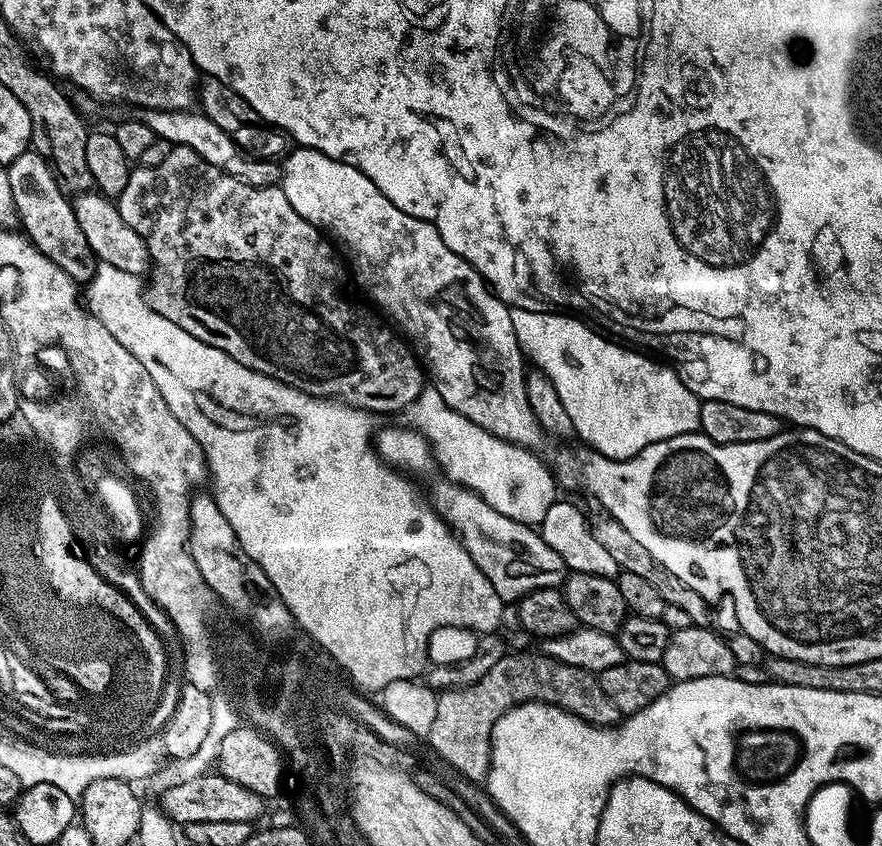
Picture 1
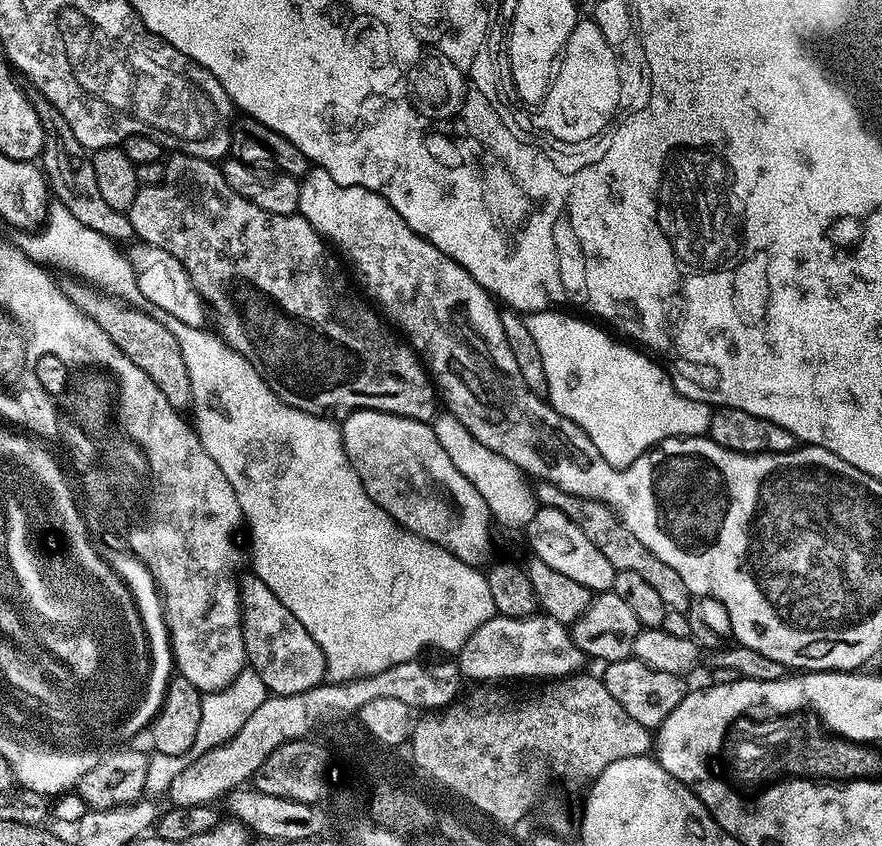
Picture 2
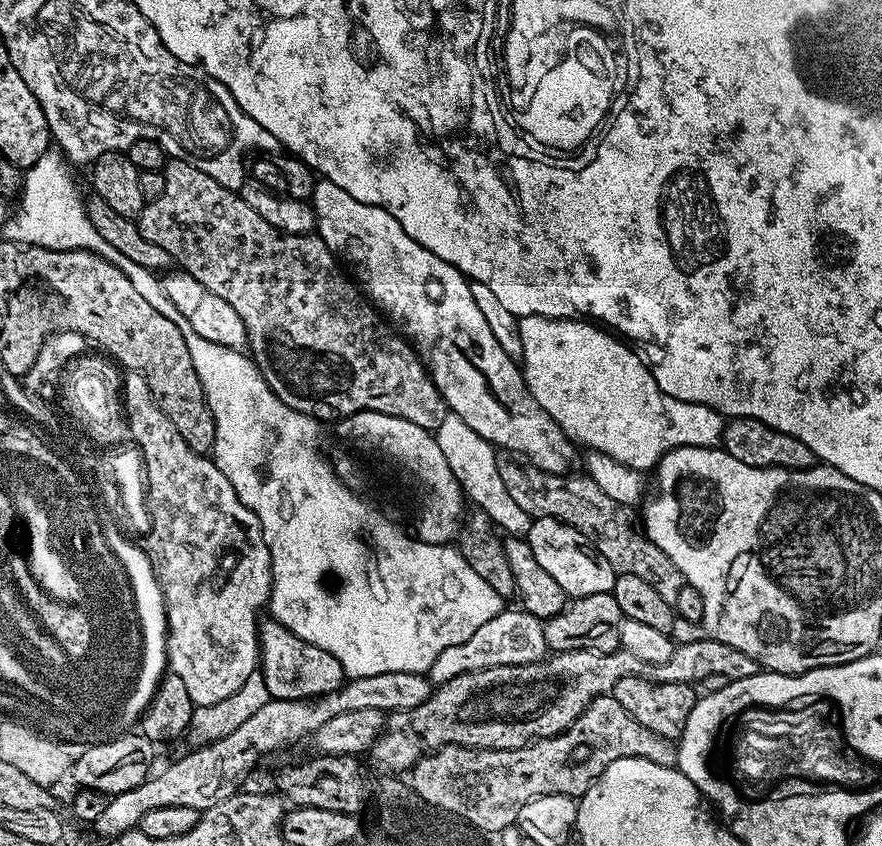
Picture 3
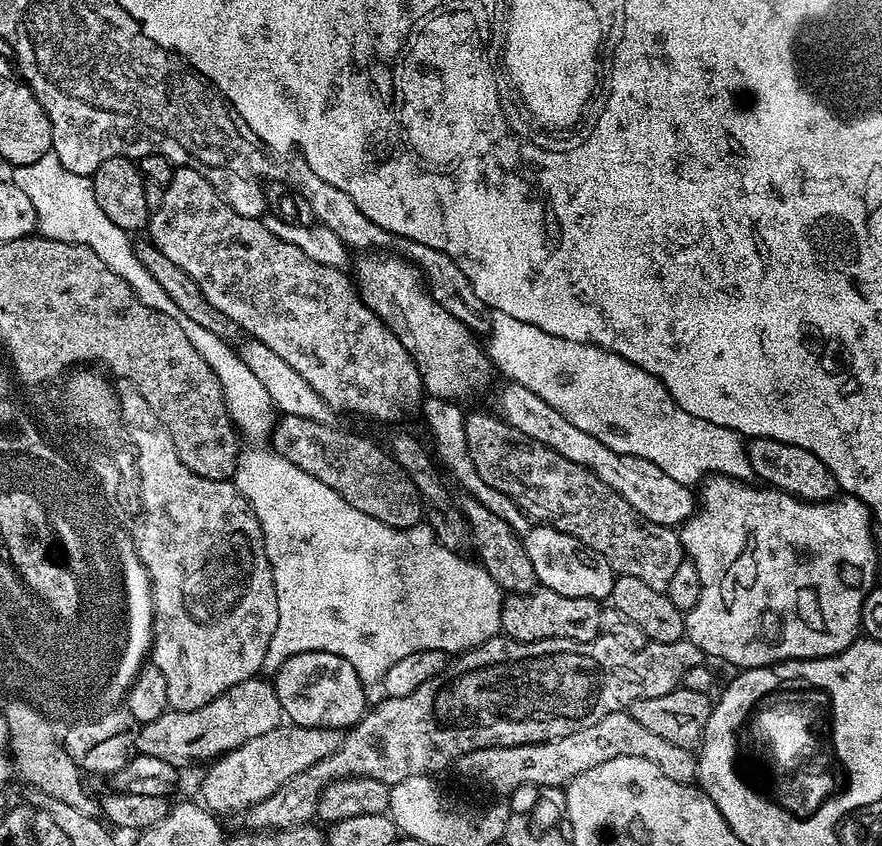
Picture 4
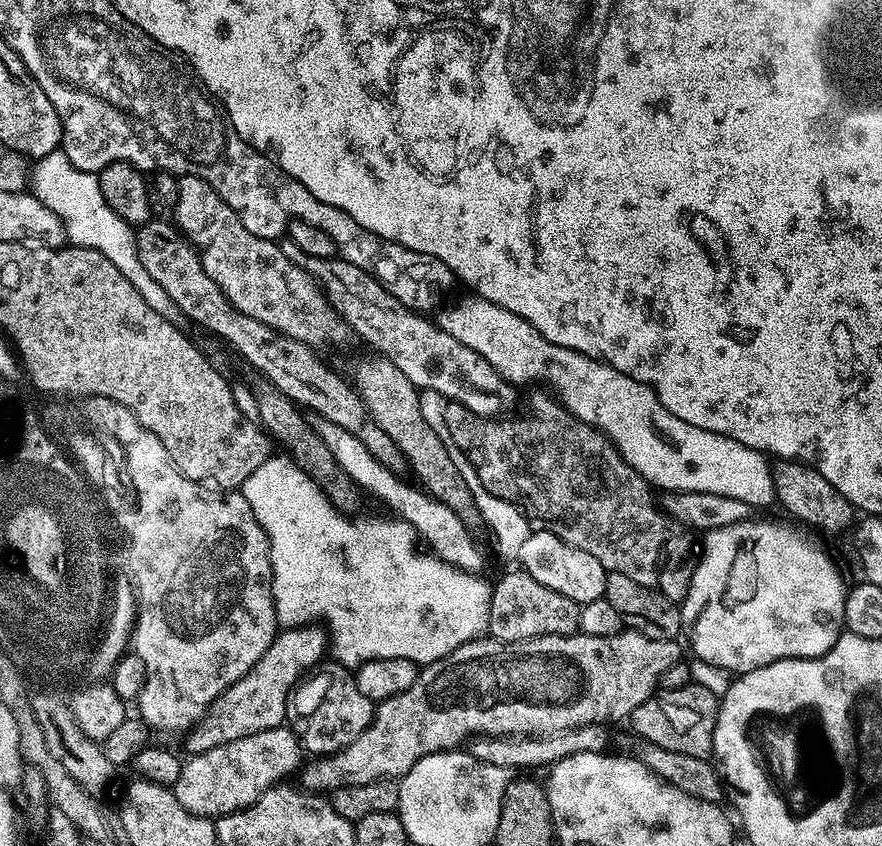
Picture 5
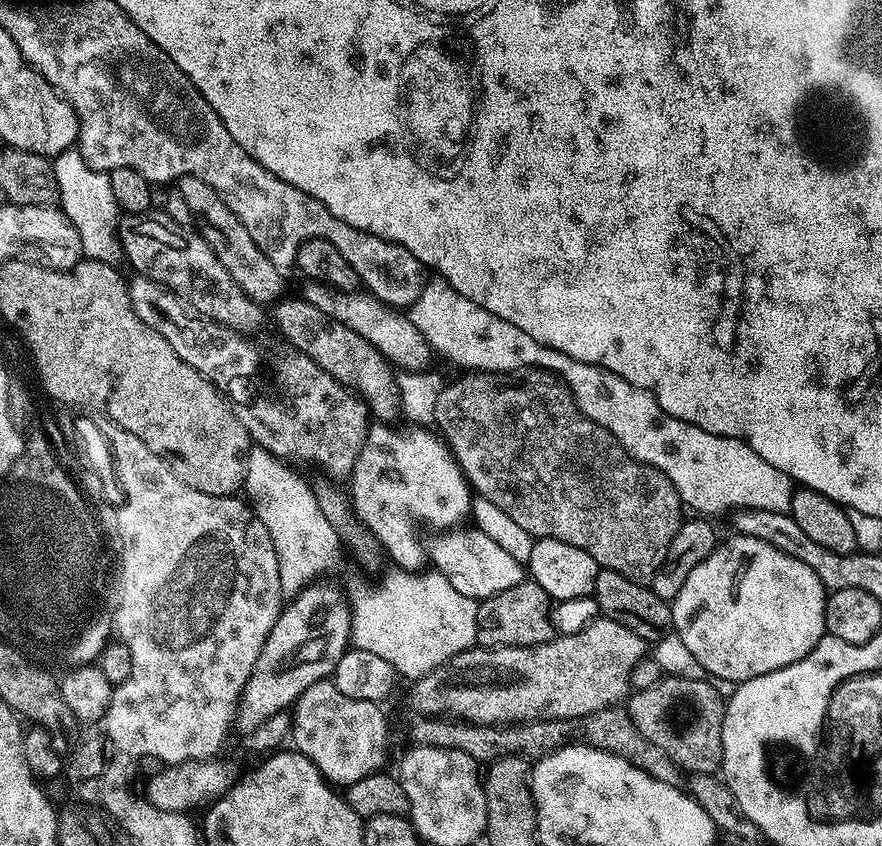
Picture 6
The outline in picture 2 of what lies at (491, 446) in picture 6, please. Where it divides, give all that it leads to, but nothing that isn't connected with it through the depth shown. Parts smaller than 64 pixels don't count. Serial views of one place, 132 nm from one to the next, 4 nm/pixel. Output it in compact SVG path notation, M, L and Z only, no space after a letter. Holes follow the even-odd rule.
M537 483L534 491L537 501L543 507L562 510L562 514L566 514L566 518L573 520L582 530L582 534L586 534L586 538L590 538L590 542L594 542L594 546L598 546L598 550L602 550L604 557L616 567L617 572L634 570L634 574L639 574L662 597L662 602L666 602L666 606L673 613L687 613L690 593L686 582L682 582L682 578L678 578L678 570L673 570L670 566L666 566L666 562L654 558L654 554L650 554L650 550L646 550L646 546L642 546L642 542L638 542L638 538L634 538L634 534L630 534L630 530L626 530L626 526L616 517L616 513L612 509L600 500L587 500L581 496L566 494L553 484Z

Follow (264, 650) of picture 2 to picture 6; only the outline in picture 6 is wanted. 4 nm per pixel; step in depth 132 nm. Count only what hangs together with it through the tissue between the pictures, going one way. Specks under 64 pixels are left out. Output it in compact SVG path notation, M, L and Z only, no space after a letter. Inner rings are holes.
M331 679L319 680L298 697L291 709L290 740L324 779L336 786L347 786L377 771L384 760L384 743L388 740L388 724L384 712L374 700L346 698Z

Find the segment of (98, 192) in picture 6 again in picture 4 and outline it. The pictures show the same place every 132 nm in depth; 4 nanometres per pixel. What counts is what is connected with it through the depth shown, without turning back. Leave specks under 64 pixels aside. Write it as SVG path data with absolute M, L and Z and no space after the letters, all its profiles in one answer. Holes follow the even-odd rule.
M53 151L38 158L38 162L19 165L15 172L14 183L20 187L22 194L26 194L26 198L30 198L30 202L34 202L39 235L47 240L85 244L87 248L94 250L94 254L98 254L98 258L102 258L102 262L106 262L106 266L110 266L110 270L114 270L114 274L121 276L132 287L142 303L166 314L166 318L174 318L174 322L182 326L182 334L190 338L194 350L198 350L198 354L206 358L210 370L214 370L222 386L228 417L237 433L244 438L249 436L252 440L260 440L263 436L264 439L271 437L272 430L278 423L278 413L270 394L266 394L266 386L262 386L262 382L254 378L254 373L246 366L244 359L227 341L218 338L218 334L210 334L210 330L198 326L198 322L186 318L186 314L182 314L182 310L174 306L170 294L166 294L166 290L162 290L162 286L158 286L158 282L154 282L154 278L146 274L146 266L138 262L134 244L128 241L131 240L129 233L114 226L114 222L110 222L110 218L102 214L102 206L98 206L98 198L94 198L91 179L66 170Z

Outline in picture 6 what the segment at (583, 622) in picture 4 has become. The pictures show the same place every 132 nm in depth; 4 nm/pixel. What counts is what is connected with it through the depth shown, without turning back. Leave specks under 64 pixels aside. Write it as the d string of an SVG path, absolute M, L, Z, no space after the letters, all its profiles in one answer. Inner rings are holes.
M525 578L518 586L510 586L510 590L502 590L502 594L494 594L490 598L479 601L476 610L476 644L481 648L533 648L555 640L558 633L556 623L552 620L553 601L538 586L536 581Z

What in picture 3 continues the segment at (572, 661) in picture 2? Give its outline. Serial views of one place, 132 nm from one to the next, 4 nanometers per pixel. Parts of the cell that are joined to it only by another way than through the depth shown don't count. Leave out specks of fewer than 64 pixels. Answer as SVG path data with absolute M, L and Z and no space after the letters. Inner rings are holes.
M505 610L498 613L494 618L490 618L490 622L484 623L476 633L470 634L466 642L458 642L458 646L450 646L447 650L442 650L442 654L434 658L426 673L433 685L439 686L450 682L450 678L458 678L458 674L470 674L494 666L529 664L545 659L550 649L542 621L529 612L515 611Z

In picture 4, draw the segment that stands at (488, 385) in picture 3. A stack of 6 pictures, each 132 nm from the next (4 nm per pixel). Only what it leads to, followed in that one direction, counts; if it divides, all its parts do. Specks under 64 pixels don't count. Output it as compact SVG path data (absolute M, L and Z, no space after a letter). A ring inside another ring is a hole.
M364 254L360 261L356 264L356 276L354 274L355 283L358 285L358 293L360 295L360 300L367 306L374 315L380 319L384 325L392 331L396 337L398 338L398 342L402 342L402 346L407 350L408 353L412 356L413 362L417 364L420 368L420 376L424 379L424 390L425 393L429 397L439 398L441 400L451 400L453 402L463 401L463 396L468 396L472 392L472 388L480 388L484 383L488 380L488 368L490 369L490 361L488 358L488 353L482 347L481 341L480 344L477 337L474 335L471 328L467 328L462 321L458 318L454 318L449 312L441 307L439 303L437 303L436 299L433 298L431 292L428 291L425 281L421 279L418 275L417 269L415 267L410 266L409 261L407 259L401 258L396 254L388 254L392 256L388 256L385 260L379 260L379 255L376 254Z

